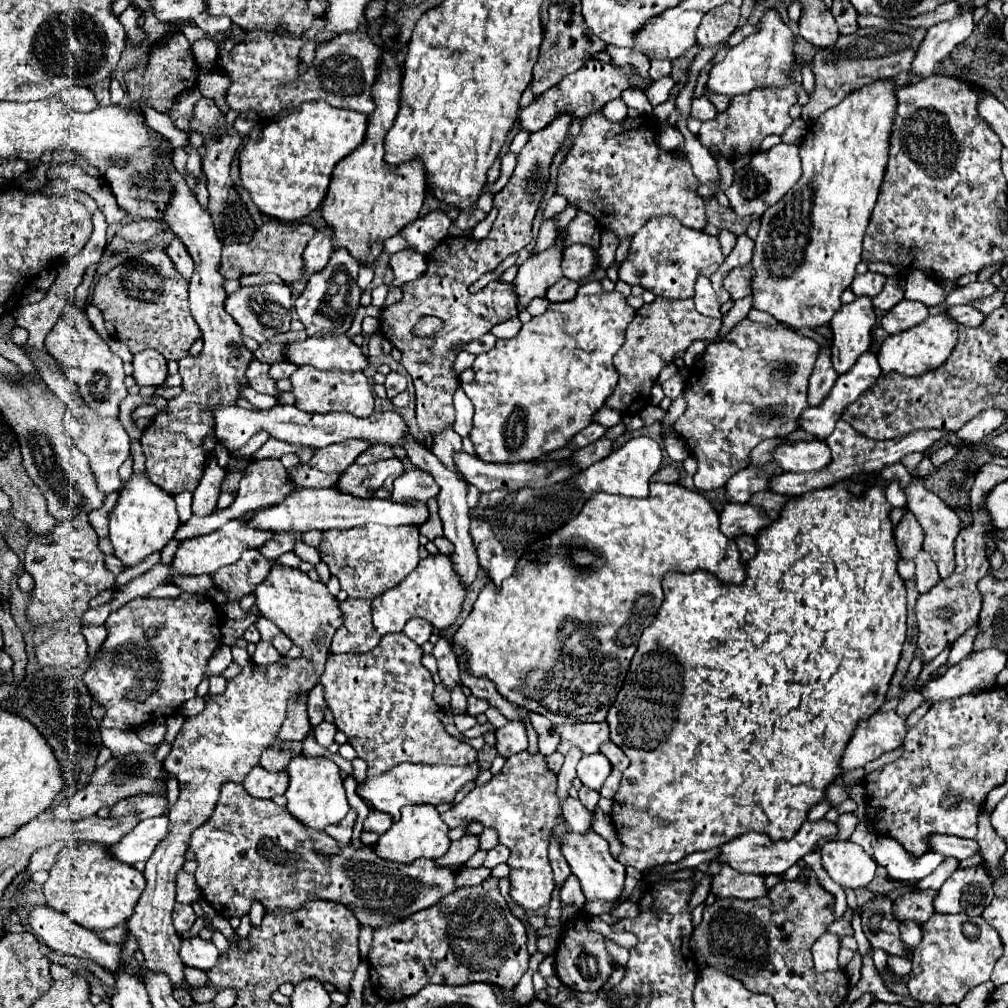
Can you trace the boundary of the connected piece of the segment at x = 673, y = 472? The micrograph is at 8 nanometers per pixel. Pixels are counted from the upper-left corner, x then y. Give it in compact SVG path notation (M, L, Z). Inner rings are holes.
M667 465L663 469L659 469L657 475L653 475L653 481L669 481L669 483L677 483L681 477L679 469L675 465Z

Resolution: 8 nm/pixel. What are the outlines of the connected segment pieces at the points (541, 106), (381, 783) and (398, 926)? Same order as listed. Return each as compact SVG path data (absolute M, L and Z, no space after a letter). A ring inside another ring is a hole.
M597 59L589 61L589 65L585 65L585 69L579 69L579 73L571 73L565 75L557 85L553 85L549 91L545 91L545 97L541 97L541 101L533 101L529 107L521 109L519 119L521 119L521 127L527 131L541 131L549 125L549 121L557 119L559 115L569 113L573 119L581 119L587 117L589 113L597 113L605 107L607 101L621 97L621 93L625 89L641 89L647 91L651 87L651 79L641 77L635 67L615 67L615 65L607 65L601 63Z
M401 763L379 777L365 777L363 783L357 785L357 795L363 799L367 807L373 811L381 811L391 815L393 821L399 819L399 811L405 805L439 805L439 803L453 803L453 797L475 777L479 775L479 765L465 765L465 767L449 767L449 765L409 765Z
M495 877L477 887L461 887L441 897L437 905L413 913L393 925L373 931L369 949L369 973L373 993L379 999L401 999L429 983L467 985L491 983L515 987L527 971L527 933L499 893Z

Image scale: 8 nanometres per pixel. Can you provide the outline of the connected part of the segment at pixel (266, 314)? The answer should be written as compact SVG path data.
M265 283L265 285L253 285L253 287L241 287L235 293L231 293L225 301L225 311L235 319L235 323L241 327L241 333L247 337L253 337L259 345L271 341L275 335L289 331L291 323L291 289L281 283Z

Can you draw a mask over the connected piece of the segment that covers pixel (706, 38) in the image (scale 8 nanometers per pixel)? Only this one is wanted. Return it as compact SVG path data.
M731 3L707 11L697 29L697 43L701 47L713 47L717 43L723 43L735 31L737 21L739 21L739 9L733 7Z

